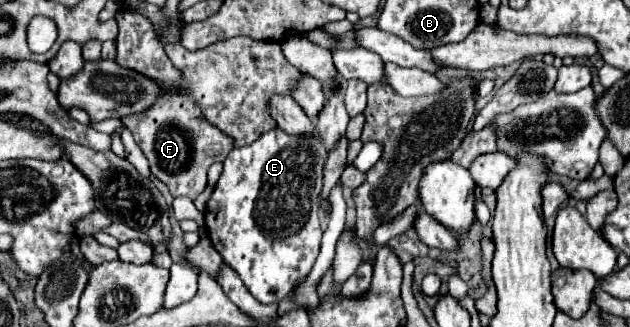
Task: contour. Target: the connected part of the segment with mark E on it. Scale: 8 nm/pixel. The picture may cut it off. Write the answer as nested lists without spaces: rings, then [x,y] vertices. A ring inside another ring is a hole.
[[[281,129],[267,131],[255,143],[233,149],[223,161],[223,173],[207,201],[205,227],[213,241],[213,247],[221,255],[223,263],[233,269],[249,293],[261,303],[277,303],[287,297],[297,281],[311,271],[321,243],[321,219],[319,219],[319,193],[323,189],[323,163],[325,147],[315,137],[293,137]]]

